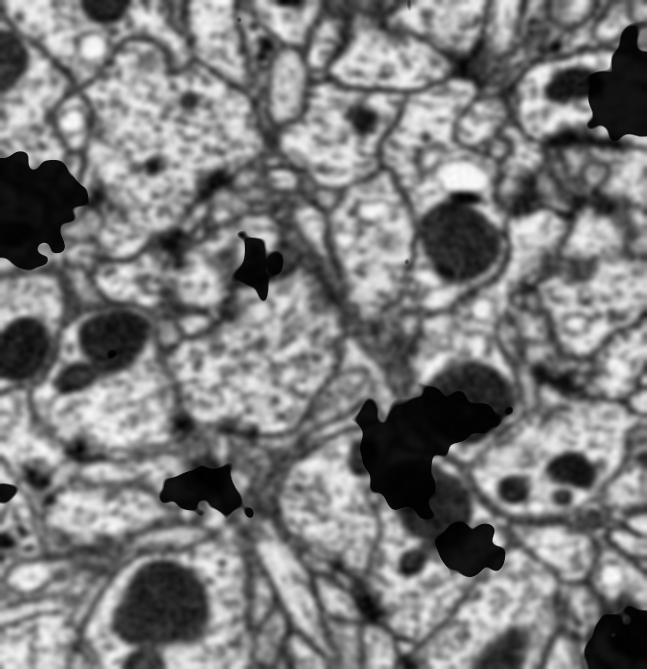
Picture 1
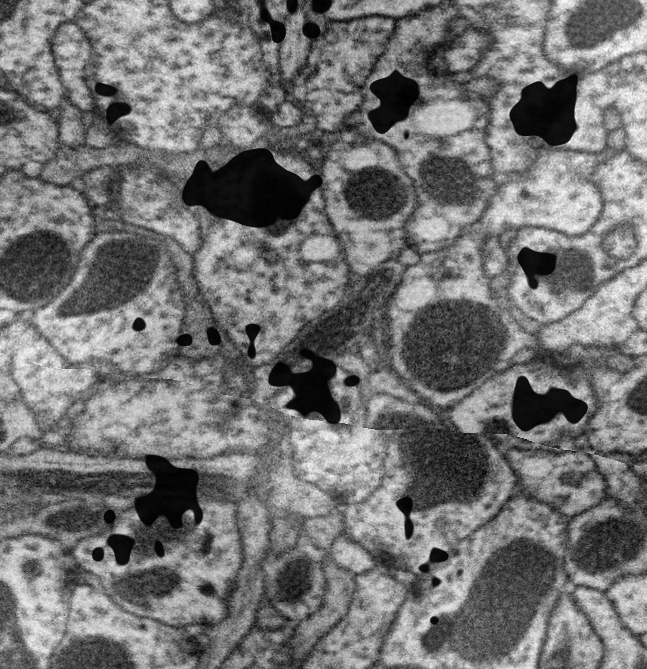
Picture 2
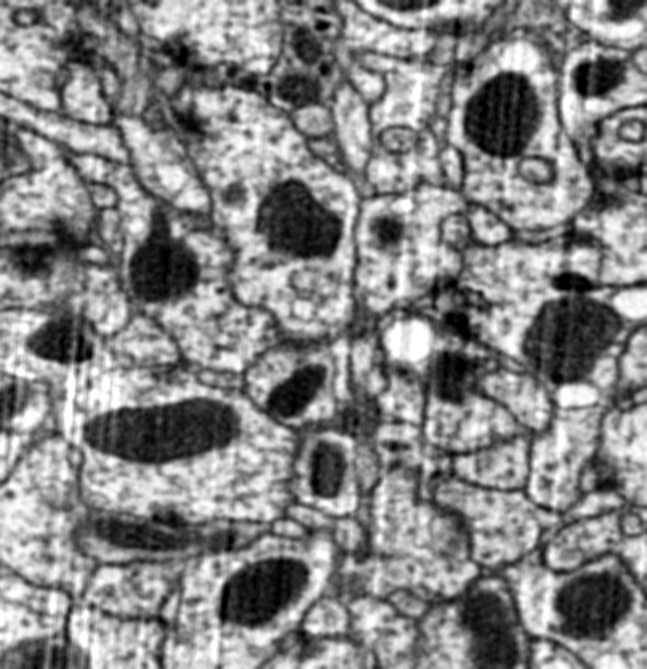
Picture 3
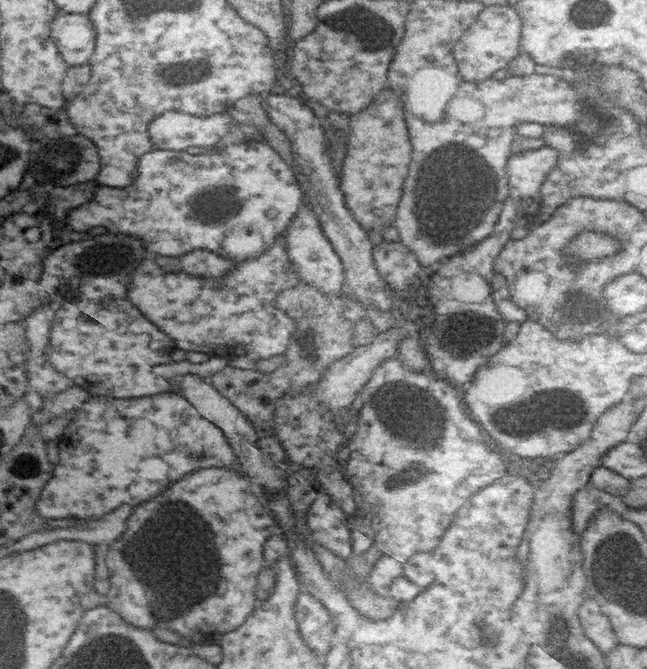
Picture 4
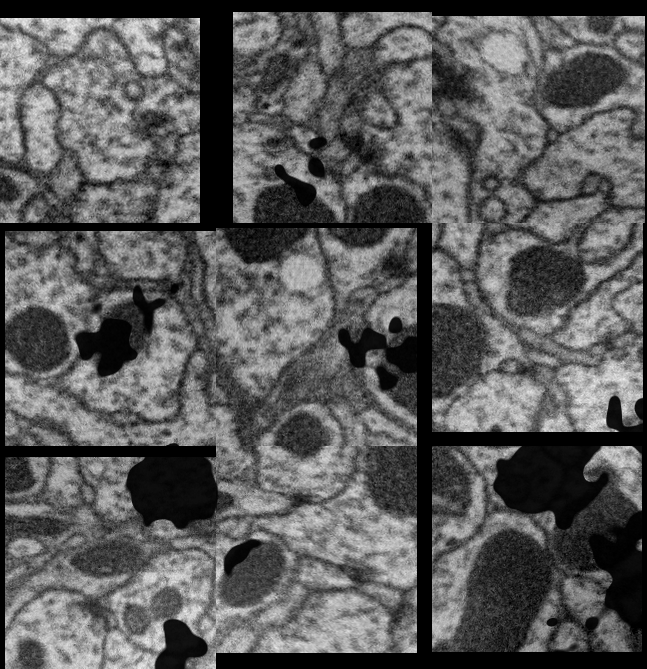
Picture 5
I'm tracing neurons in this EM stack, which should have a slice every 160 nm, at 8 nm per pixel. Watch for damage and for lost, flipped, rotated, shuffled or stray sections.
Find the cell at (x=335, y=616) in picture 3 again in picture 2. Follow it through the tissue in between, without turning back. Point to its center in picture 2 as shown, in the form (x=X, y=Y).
(x=346, y=554)

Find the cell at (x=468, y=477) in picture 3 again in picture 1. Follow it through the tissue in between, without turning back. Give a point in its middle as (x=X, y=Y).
(x=558, y=458)

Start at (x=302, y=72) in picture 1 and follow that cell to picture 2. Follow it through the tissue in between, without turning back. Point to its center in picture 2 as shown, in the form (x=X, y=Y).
(x=296, y=45)

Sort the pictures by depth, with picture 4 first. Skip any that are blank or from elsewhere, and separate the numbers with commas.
4, 1, 2, 5, 3

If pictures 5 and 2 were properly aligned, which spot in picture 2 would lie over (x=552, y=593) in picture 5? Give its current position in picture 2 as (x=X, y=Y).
(x=555, y=602)

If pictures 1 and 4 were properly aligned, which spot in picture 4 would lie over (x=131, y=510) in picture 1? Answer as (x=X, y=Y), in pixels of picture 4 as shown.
(x=147, y=445)

